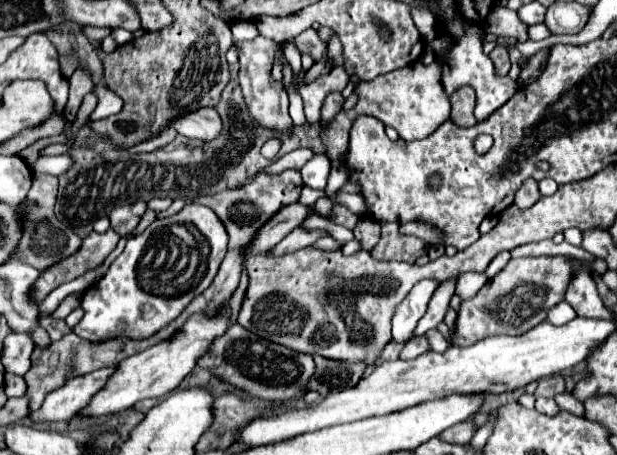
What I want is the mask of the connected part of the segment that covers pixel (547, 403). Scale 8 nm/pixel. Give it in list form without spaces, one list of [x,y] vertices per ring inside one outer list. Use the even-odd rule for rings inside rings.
[[[540,397],[535,402],[535,409],[545,415],[554,416],[560,409],[553,398]]]

